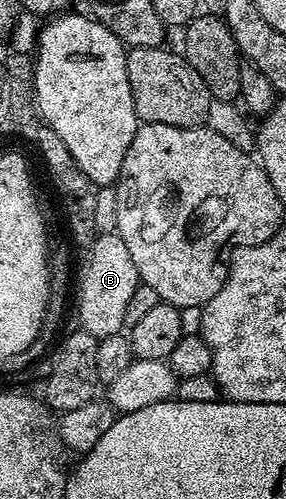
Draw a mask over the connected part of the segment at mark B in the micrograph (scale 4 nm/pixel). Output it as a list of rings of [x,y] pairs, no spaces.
[[[98,234],[93,245],[87,251],[89,259],[81,270],[81,283],[76,283],[77,314],[81,317],[80,329],[99,340],[122,333],[127,316],[127,304],[135,288],[139,284],[135,260],[131,260],[131,252],[127,252],[127,244],[123,244],[120,234]]]

